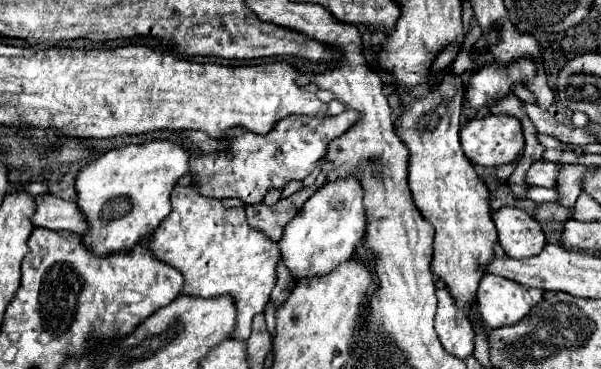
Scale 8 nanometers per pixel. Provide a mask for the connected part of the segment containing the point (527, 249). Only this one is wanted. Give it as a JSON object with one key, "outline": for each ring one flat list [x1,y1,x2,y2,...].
{"outline":[[501,208,493,214,499,244,511,258,529,258,545,248,545,232,537,220,519,208]]}

